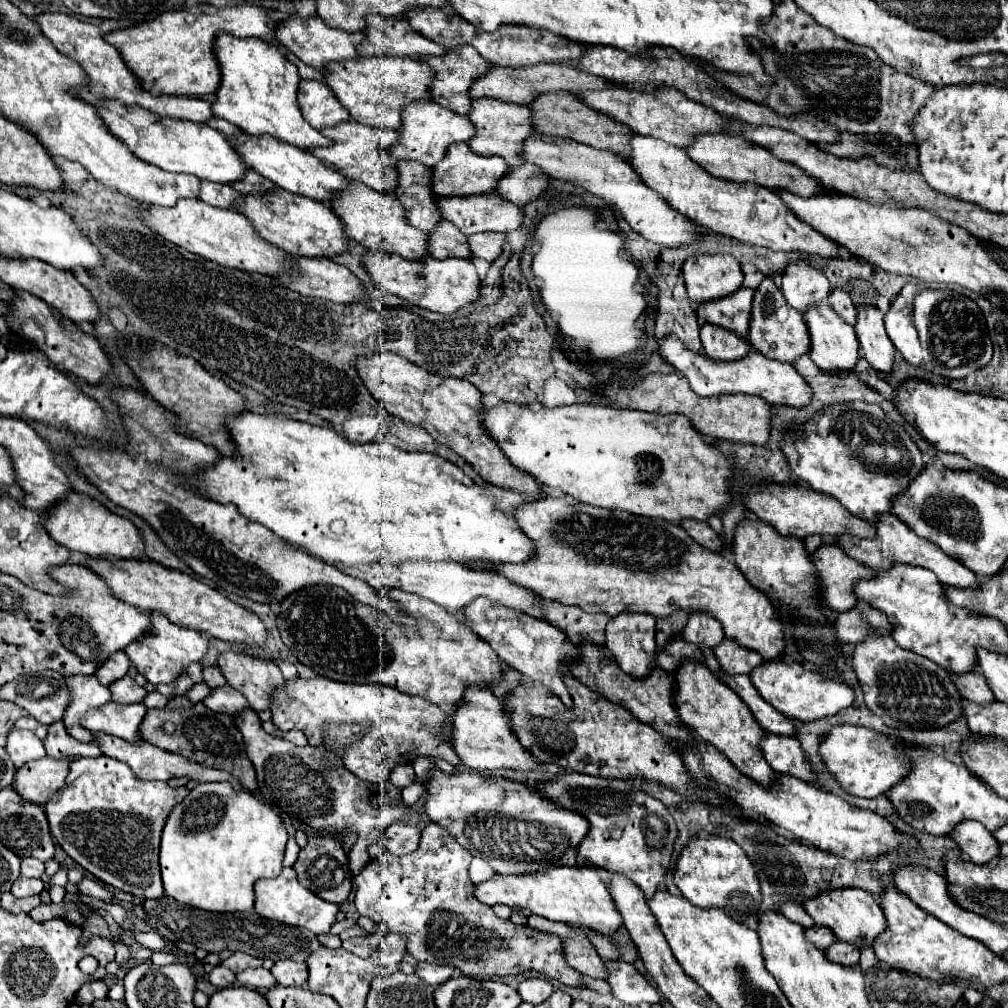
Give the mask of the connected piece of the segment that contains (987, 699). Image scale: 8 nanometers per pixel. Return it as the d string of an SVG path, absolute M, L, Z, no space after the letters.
M972 671L972 673L964 673L964 675L954 675L954 681L958 685L958 691L962 693L962 697L978 703L978 705L986 705L986 703L994 703L994 695L992 689L986 683L986 677L980 671Z

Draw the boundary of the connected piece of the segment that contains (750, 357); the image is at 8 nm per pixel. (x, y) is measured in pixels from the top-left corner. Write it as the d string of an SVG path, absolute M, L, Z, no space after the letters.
M668 337L660 341L660 355L670 361L688 381L694 393L702 397L720 397L720 395L732 395L732 393L744 393L744 395L758 395L774 405L790 405L790 407L806 407L812 401L812 389L804 381L804 377L786 363L762 357L762 353L752 351L742 361L730 361L730 363L718 363L710 361L704 355L696 355L690 349L686 349L676 337Z

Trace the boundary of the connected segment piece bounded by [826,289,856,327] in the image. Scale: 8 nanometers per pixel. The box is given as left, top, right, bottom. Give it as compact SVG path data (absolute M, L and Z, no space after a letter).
M836 289L836 291L830 293L830 297L828 297L826 301L828 301L828 305L838 313L838 317L842 317L842 321L846 321L846 323L852 325L852 327L856 325L856 307L852 305L848 293Z

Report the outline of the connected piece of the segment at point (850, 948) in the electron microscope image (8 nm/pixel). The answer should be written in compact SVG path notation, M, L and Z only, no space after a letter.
M834 943L830 945L830 949L826 949L826 959L838 965L856 965L860 957L860 951L854 949L854 945L842 945L842 943Z

